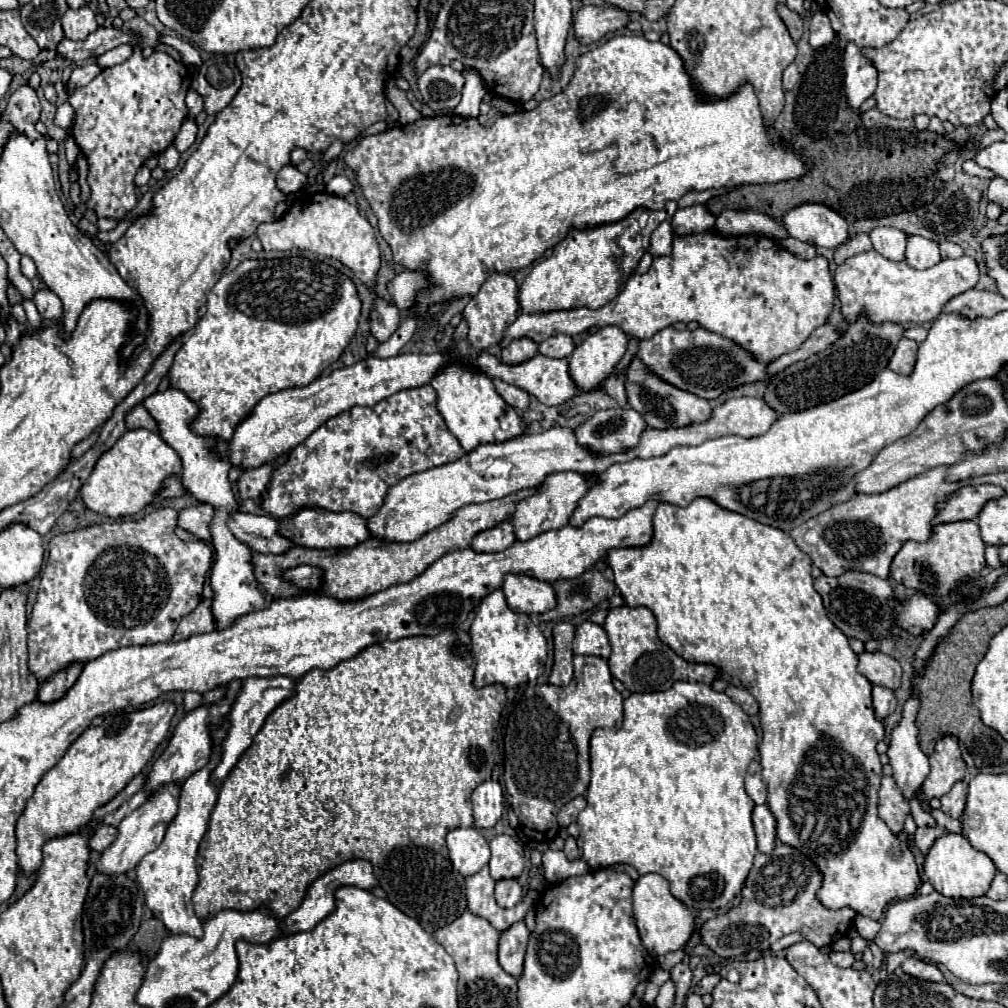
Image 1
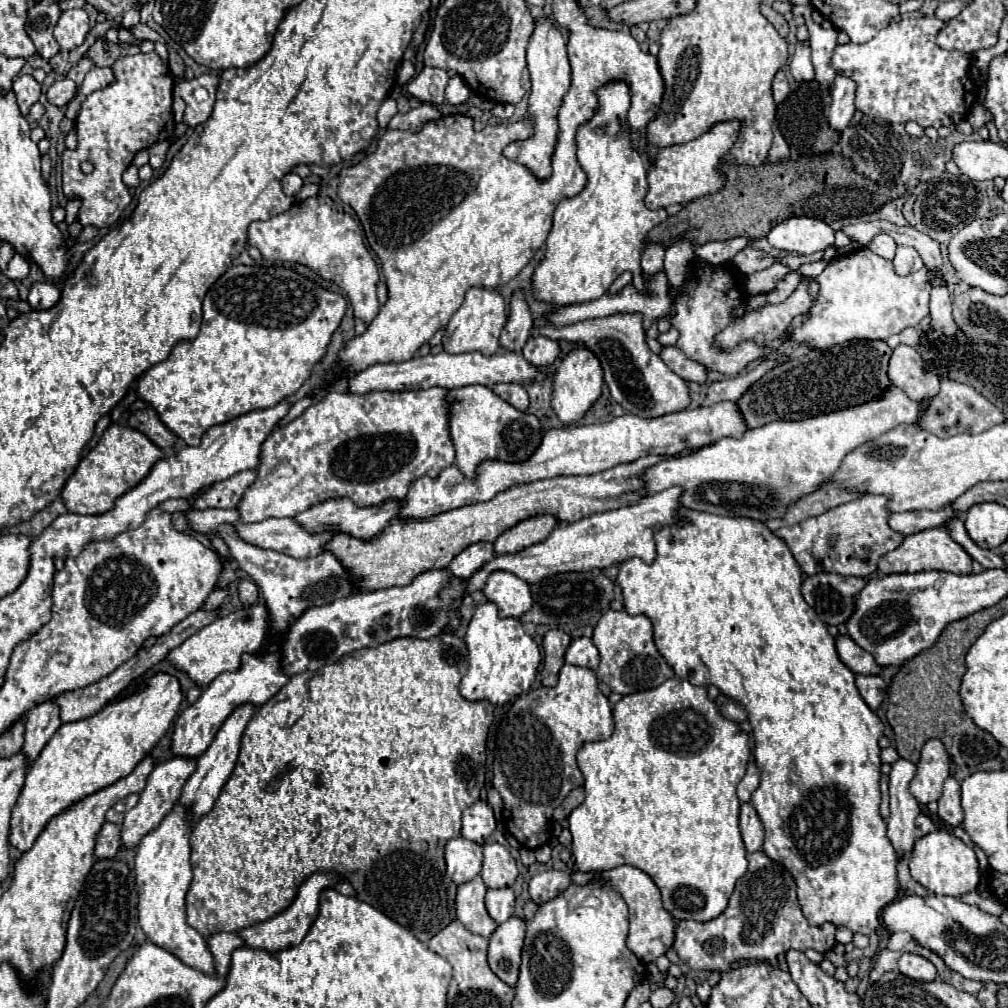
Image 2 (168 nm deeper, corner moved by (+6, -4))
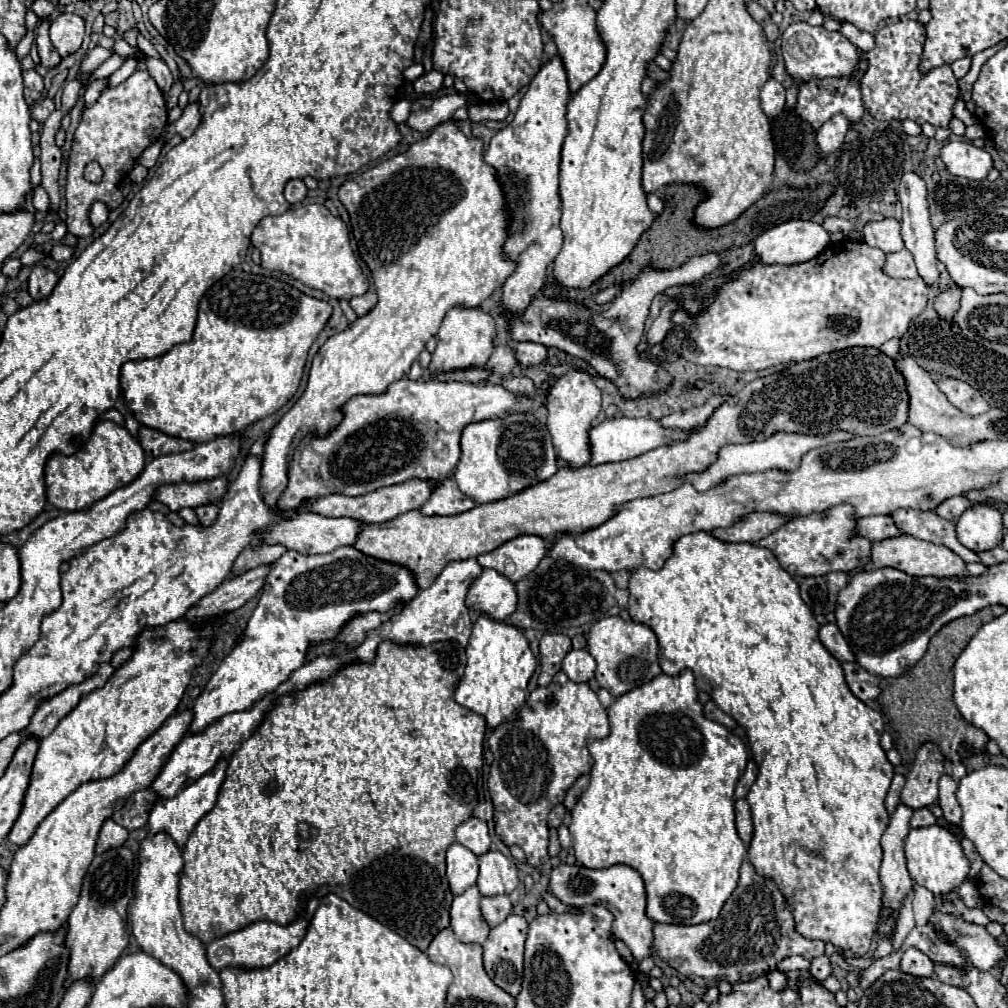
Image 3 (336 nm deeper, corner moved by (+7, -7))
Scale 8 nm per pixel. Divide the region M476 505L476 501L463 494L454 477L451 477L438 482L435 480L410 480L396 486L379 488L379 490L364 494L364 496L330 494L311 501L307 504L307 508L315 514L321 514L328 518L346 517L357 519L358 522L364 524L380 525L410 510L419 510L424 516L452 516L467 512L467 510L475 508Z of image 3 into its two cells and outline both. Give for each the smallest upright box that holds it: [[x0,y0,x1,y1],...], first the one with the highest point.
[[419,477,476,516],[307,480,437,524]]

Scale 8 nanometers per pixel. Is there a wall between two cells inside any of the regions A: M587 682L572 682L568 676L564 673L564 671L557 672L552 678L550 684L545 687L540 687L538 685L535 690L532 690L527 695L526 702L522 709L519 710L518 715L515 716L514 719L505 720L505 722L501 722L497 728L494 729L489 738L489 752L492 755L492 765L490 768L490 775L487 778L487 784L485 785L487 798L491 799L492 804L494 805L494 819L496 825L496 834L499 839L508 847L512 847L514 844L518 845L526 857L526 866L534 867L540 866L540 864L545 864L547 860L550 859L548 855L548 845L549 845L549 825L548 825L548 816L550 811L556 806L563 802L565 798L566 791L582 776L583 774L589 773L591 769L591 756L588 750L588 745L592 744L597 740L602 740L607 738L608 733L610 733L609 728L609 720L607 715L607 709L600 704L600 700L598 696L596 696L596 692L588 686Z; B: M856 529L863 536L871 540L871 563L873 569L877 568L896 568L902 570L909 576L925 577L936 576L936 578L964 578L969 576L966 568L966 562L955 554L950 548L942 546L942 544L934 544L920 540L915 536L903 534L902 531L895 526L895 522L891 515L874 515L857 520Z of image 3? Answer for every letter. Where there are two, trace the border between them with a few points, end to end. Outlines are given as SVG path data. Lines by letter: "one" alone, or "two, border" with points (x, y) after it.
A: one
B: two, border (902, 534), (886, 537), (873, 543)

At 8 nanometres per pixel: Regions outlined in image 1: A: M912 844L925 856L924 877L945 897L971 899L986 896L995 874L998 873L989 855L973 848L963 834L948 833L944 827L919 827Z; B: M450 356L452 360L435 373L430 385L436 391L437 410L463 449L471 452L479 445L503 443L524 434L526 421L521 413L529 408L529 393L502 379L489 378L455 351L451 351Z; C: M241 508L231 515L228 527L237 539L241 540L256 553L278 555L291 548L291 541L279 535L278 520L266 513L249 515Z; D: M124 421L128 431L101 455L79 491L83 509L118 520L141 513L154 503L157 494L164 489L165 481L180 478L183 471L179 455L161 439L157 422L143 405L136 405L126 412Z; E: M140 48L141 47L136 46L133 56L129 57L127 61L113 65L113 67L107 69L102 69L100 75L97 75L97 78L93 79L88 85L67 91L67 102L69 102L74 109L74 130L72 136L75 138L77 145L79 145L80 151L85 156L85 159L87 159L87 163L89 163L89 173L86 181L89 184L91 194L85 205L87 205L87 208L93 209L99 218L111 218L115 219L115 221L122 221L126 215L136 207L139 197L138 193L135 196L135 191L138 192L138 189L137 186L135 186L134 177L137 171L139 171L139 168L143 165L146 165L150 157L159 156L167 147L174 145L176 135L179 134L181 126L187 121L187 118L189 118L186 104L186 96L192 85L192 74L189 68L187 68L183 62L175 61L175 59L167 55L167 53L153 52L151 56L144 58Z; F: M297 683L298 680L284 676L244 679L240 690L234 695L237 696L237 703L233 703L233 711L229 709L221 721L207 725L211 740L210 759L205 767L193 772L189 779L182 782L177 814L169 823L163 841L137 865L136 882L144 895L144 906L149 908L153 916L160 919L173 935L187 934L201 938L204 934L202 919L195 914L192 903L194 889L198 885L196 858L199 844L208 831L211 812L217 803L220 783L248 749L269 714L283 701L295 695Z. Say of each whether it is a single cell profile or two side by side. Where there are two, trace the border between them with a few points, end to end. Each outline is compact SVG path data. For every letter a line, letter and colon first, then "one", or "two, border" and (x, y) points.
A: two, border (945, 831), (928, 849), (926, 856)
B: two, border (492, 379), (496, 392), (520, 413)
C: one
D: two, border (128, 430), (146, 428), (157, 433)
E: one
F: two, border (227, 715), (229, 725), (224, 740), (221, 743), (220, 760), (211, 774), (219, 783)

